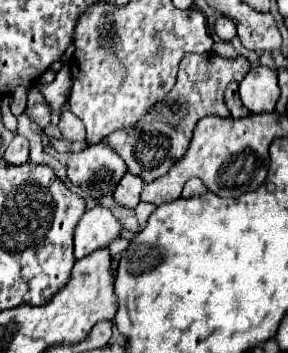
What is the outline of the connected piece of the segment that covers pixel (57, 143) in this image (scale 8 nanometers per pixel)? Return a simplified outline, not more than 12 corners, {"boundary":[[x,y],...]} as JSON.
{"boundary":[[49,139],[59,153],[80,152],[86,141],[66,143],[66,140]]}

